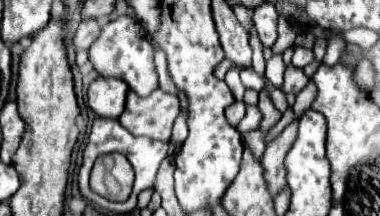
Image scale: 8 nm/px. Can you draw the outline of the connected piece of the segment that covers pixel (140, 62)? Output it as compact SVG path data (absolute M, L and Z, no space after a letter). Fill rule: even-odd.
M121 16L117 20L105 24L99 38L89 48L89 60L93 62L95 70L101 76L121 78L139 96L147 96L149 92L153 92L157 88L157 74L155 74L155 64L153 64L153 46L149 42L147 30L135 18Z

